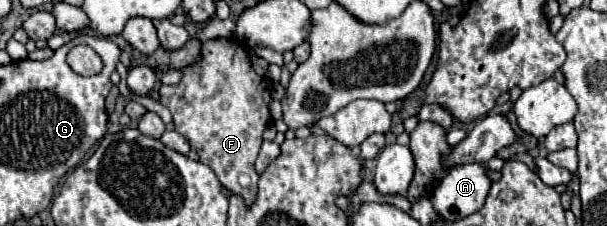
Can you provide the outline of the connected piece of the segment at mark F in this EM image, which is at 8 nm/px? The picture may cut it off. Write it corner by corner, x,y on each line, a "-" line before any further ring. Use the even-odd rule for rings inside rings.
209,39
201,45
201,61
187,65
181,69
181,81
177,85
163,85
159,89
159,101
171,111
173,115
173,123
175,123
175,131
179,131
191,145
191,149
195,149
199,153
199,161
209,165
217,179
221,181
221,185
231,193
231,195
241,195
245,199
245,205
251,207
255,203
257,197
257,181
259,175
255,173
255,159
259,153
259,147
263,143
263,131
269,127
271,123
271,111
269,111
269,103
271,103
271,85
267,79
263,79
261,75
255,73
255,69
251,67
251,59
249,59
249,51
245,45
231,41
231,39
-
241,173
249,173
253,179
253,187
251,191
245,191
237,177

